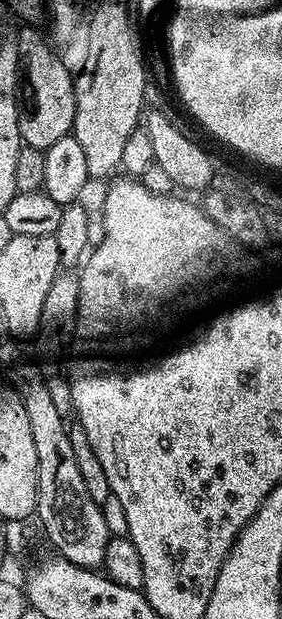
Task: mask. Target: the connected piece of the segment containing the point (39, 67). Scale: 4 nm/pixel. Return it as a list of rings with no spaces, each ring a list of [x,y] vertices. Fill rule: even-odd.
[[[22,27],[18,35],[18,64],[20,66],[20,108],[18,126],[23,145],[46,150],[56,139],[71,136],[76,115],[75,74],[54,54],[55,46],[42,38],[38,27]]]

